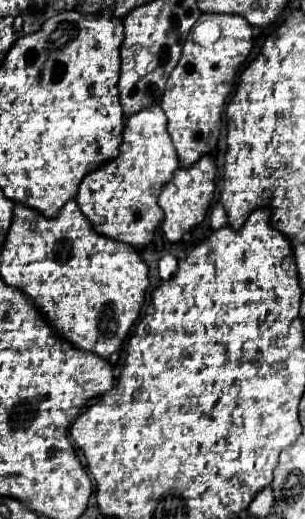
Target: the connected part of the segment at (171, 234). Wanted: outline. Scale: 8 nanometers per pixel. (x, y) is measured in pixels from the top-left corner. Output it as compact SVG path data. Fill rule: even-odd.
M203 155L199 161L195 161L195 165L191 165L191 169L179 167L173 173L173 179L167 185L163 185L157 199L159 207L165 213L165 219L163 219L165 237L169 241L179 241L185 231L199 225L211 207L213 193L215 193L215 161L211 155Z

